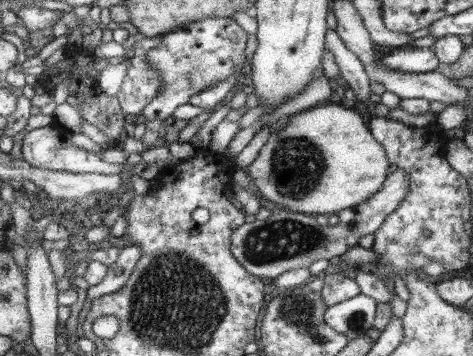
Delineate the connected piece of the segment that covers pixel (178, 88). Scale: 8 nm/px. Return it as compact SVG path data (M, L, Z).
M212 16L203 20L194 20L182 24L160 35L158 45L148 52L148 60L160 72L164 86L152 103L145 110L141 119L165 120L183 104L188 104L191 96L205 89L210 89L220 80L225 80L233 73L242 74L245 62L245 30L229 18Z

